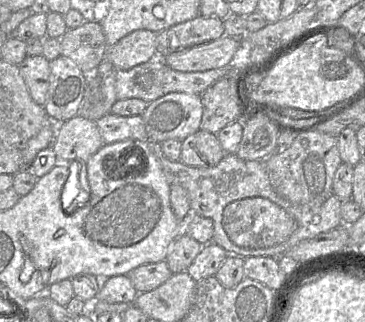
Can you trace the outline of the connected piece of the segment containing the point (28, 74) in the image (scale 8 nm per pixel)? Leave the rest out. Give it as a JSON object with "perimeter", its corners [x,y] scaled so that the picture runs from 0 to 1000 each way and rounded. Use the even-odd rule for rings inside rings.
{"perimeter":[[[118,171],[74,174],[49,208],[85,301],[121,329],[134,276],[137,189]]]}

